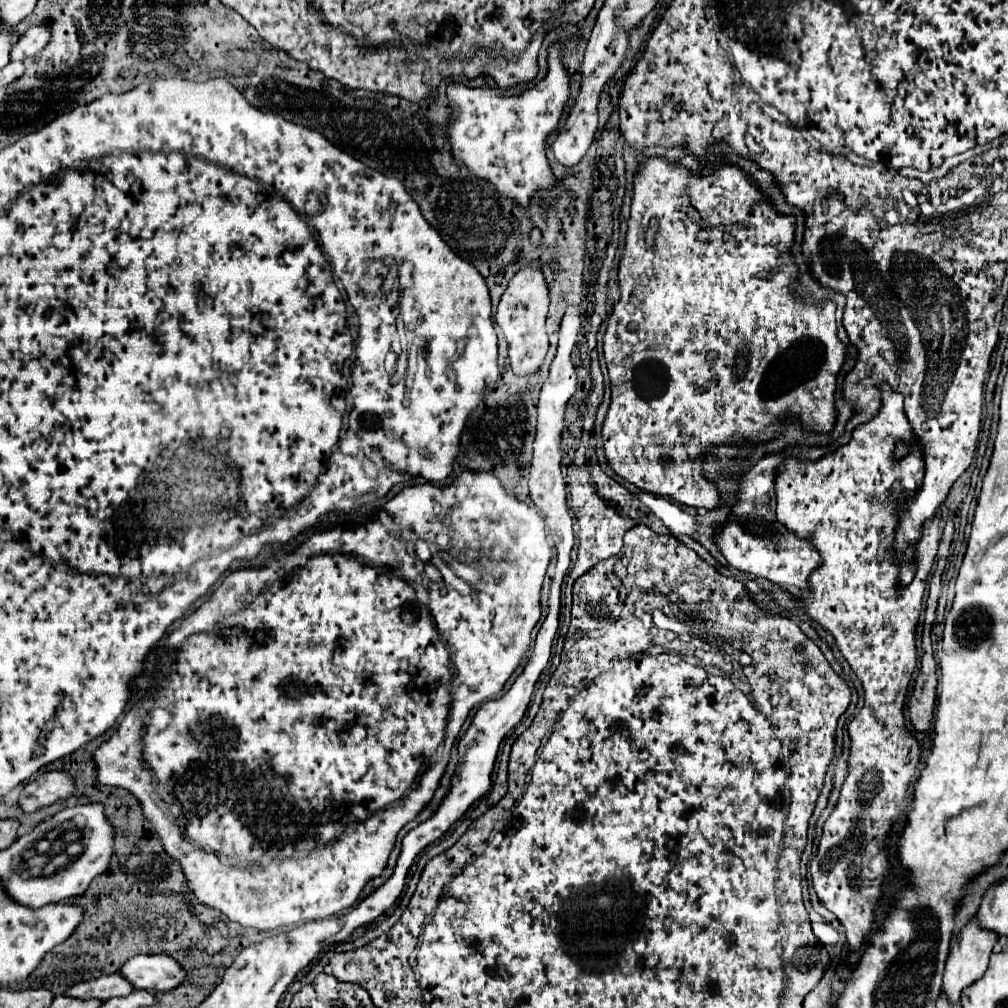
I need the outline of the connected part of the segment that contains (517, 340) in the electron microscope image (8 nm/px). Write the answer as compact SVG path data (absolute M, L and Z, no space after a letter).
M528 264L520 268L510 280L506 292L502 294L502 300L496 312L496 322L508 340L512 370L520 376L534 374L544 362L544 356L548 350L548 334L544 328L548 306L550 306L550 296L548 296L548 286L546 286L542 268L538 264Z

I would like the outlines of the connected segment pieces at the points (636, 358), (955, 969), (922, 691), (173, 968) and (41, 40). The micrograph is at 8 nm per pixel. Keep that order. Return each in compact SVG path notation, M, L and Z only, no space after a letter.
M660 156L648 158L638 166L632 188L626 244L618 264L618 282L622 294L612 308L612 314L608 318L608 328L604 334L604 358L612 384L612 402L602 426L602 444L608 466L620 478L624 478L626 482L634 484L644 492L672 498L684 506L714 510L720 508L720 494L716 486L706 480L704 472L698 472L698 460L696 460L704 458L710 446L722 446L722 444L742 446L746 442L752 444L768 442L776 438L774 434L780 434L780 430L784 430L784 426L780 424L786 420L788 414L800 418L806 432L830 434L834 430L836 378L846 360L848 348L844 342L840 342L836 334L836 318L834 318L836 302L824 300L820 304L808 304L806 296L804 294L796 296L796 290L792 288L792 282L798 280L798 266L794 258L788 258L788 250L792 248L794 242L794 230L796 230L796 218L778 214L774 206L770 206L764 192L754 182L750 182L748 174L740 166L720 164L708 176L692 172Z
M976 918L970 920L966 928L962 928L962 932L958 934L952 946L944 970L942 992L952 1004L960 1004L962 990L984 976L996 940L998 938L994 938L994 934L986 934L986 930L978 930Z
M930 638L922 640L922 666L920 676L914 682L910 700L908 700L908 712L910 722L916 732L928 730L932 716L934 716L934 704L936 704L936 662L932 656L932 642Z
M166 954L134 956L118 968L118 974L134 988L148 992L176 988L186 978L184 968L180 968L178 962Z
M32 26L32 28L28 28L18 38L18 42L12 46L10 60L24 60L28 56L38 54L38 50L42 50L42 46L46 46L48 40L50 40L50 30L46 30L44 26Z

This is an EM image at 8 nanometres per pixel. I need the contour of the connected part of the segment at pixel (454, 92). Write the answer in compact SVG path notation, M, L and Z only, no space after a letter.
M554 44L550 48L546 78L542 82L534 84L530 90L526 90L524 96L500 98L488 86L466 88L464 84L450 84L446 88L446 92L448 92L452 112L454 112L454 120L450 122L450 144L452 144L452 154L454 154L456 162L464 164L472 174L478 174L480 178L486 178L488 182L492 182L502 194L506 194L520 206L530 206L530 198L538 190L550 190L554 186L556 178L546 160L544 140L558 126L562 108L568 100L568 74L562 66L560 44Z

